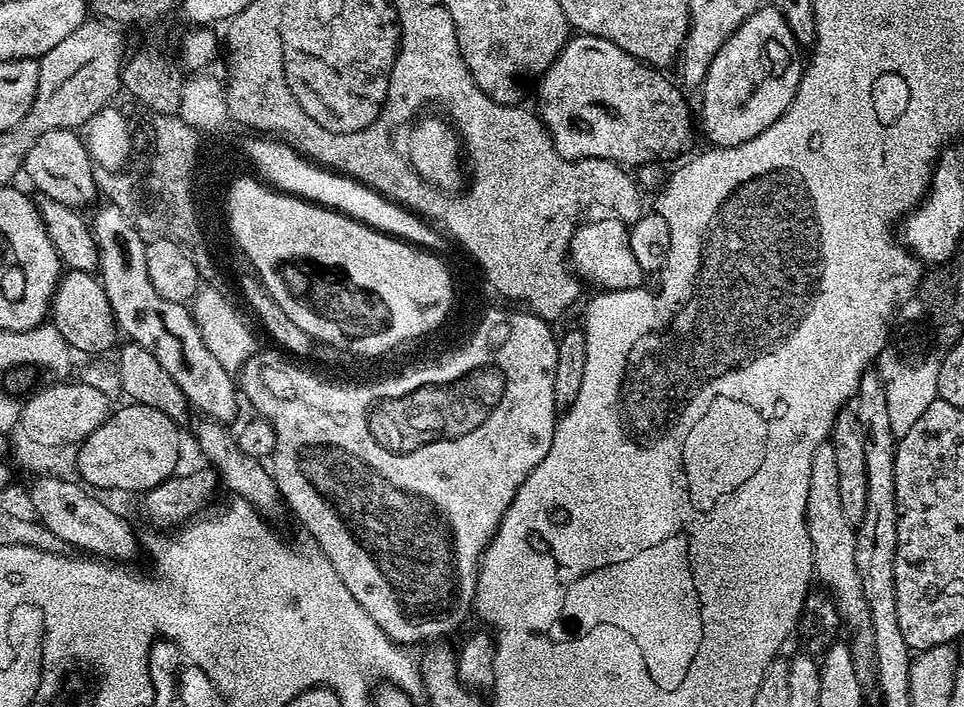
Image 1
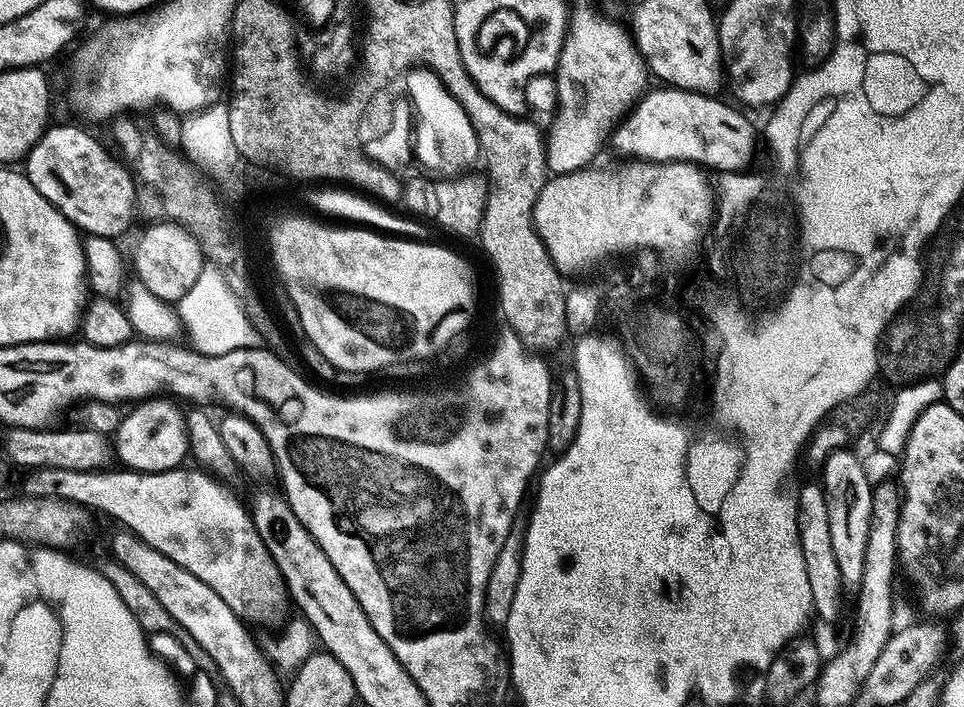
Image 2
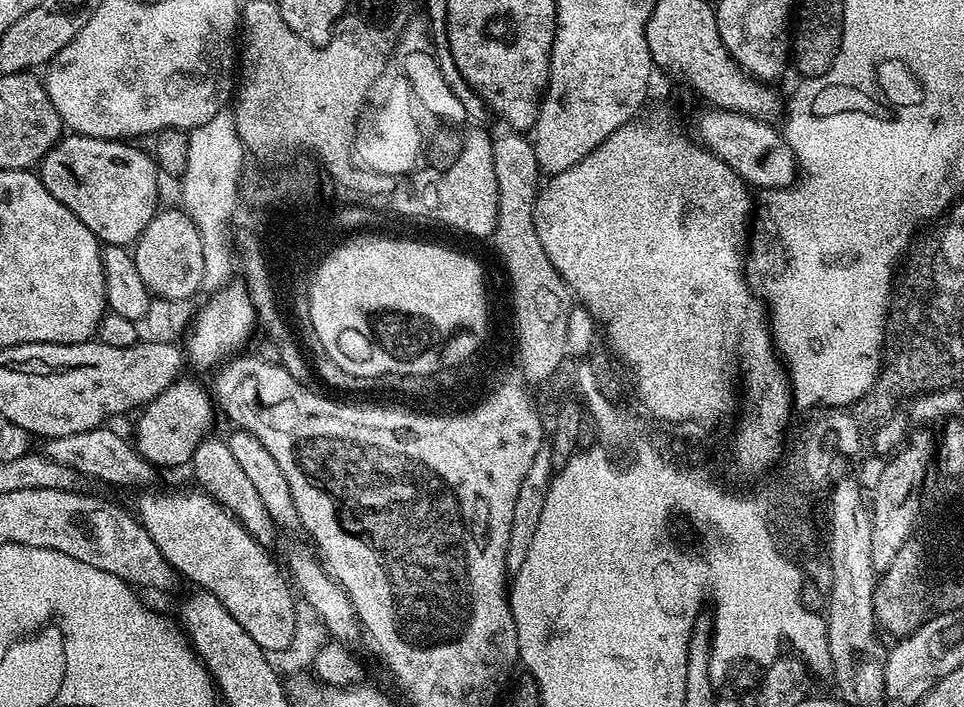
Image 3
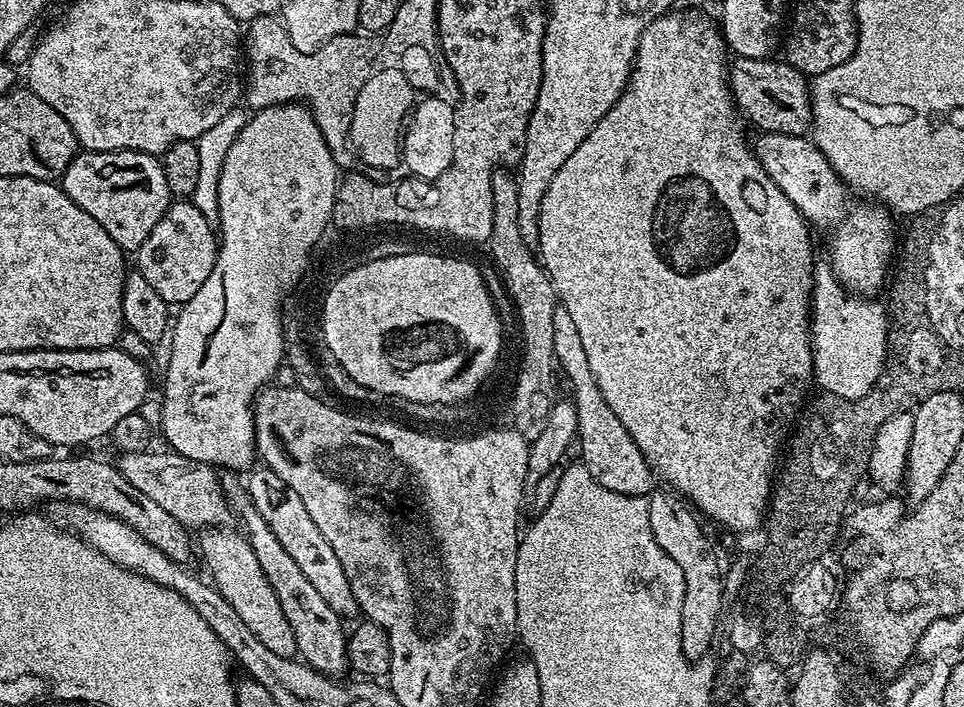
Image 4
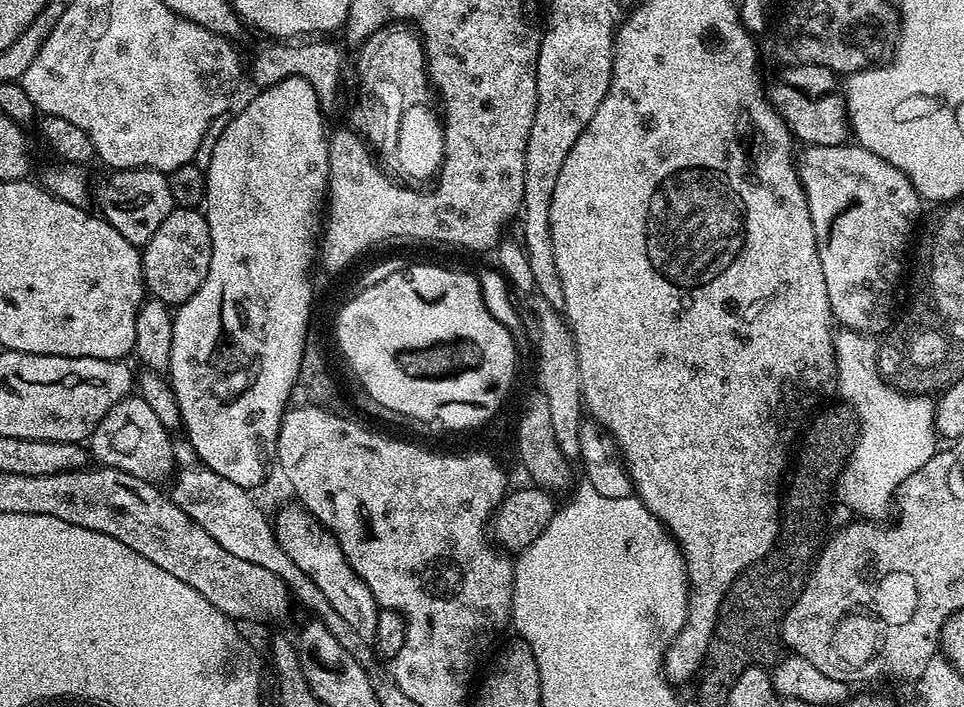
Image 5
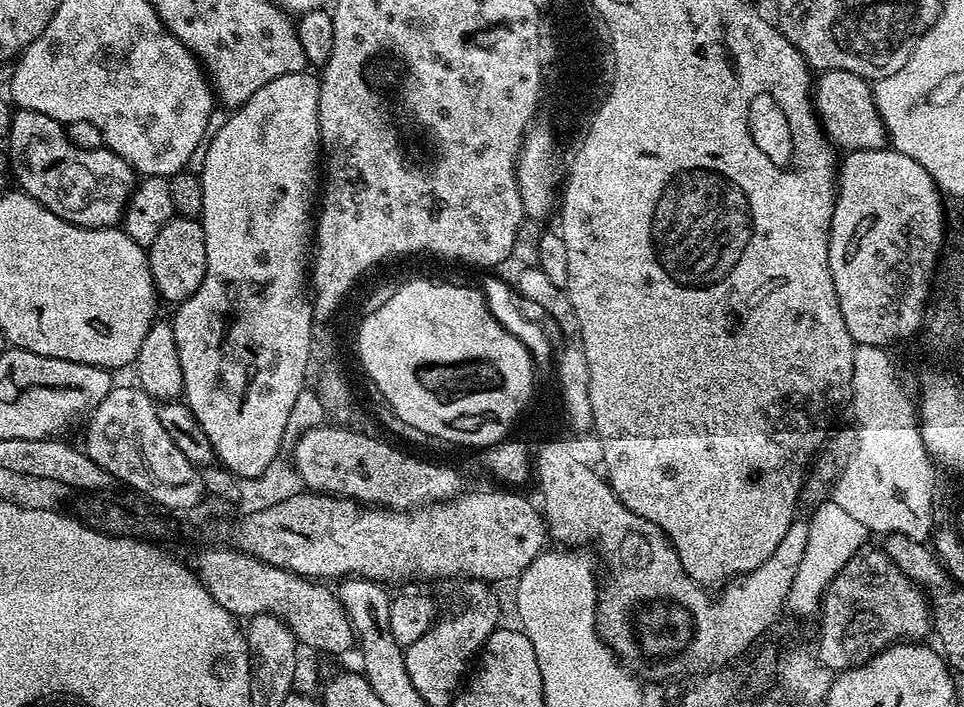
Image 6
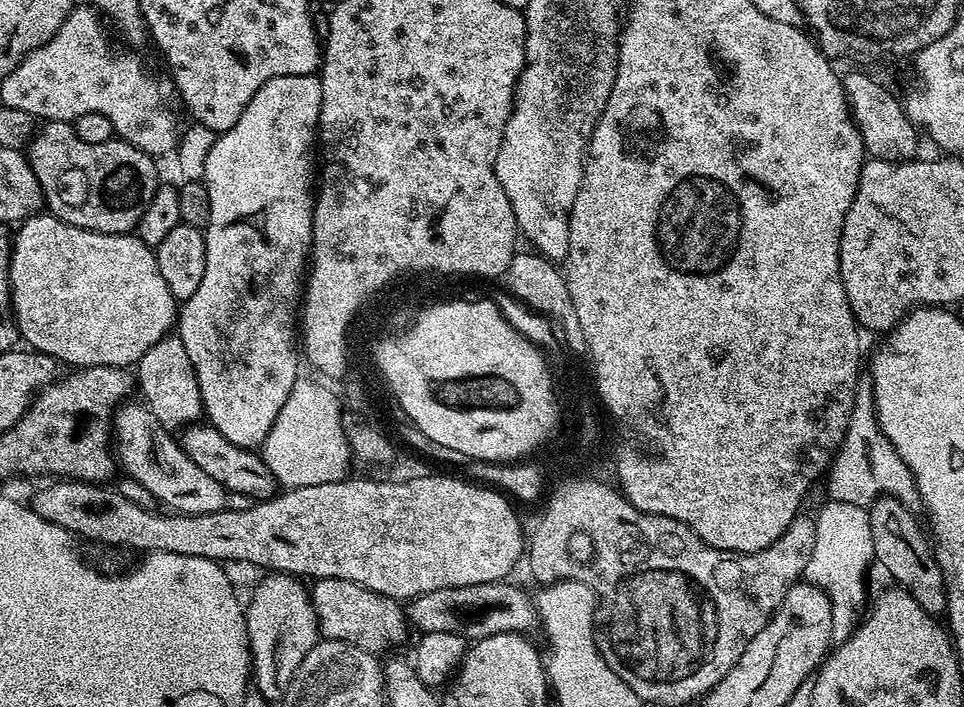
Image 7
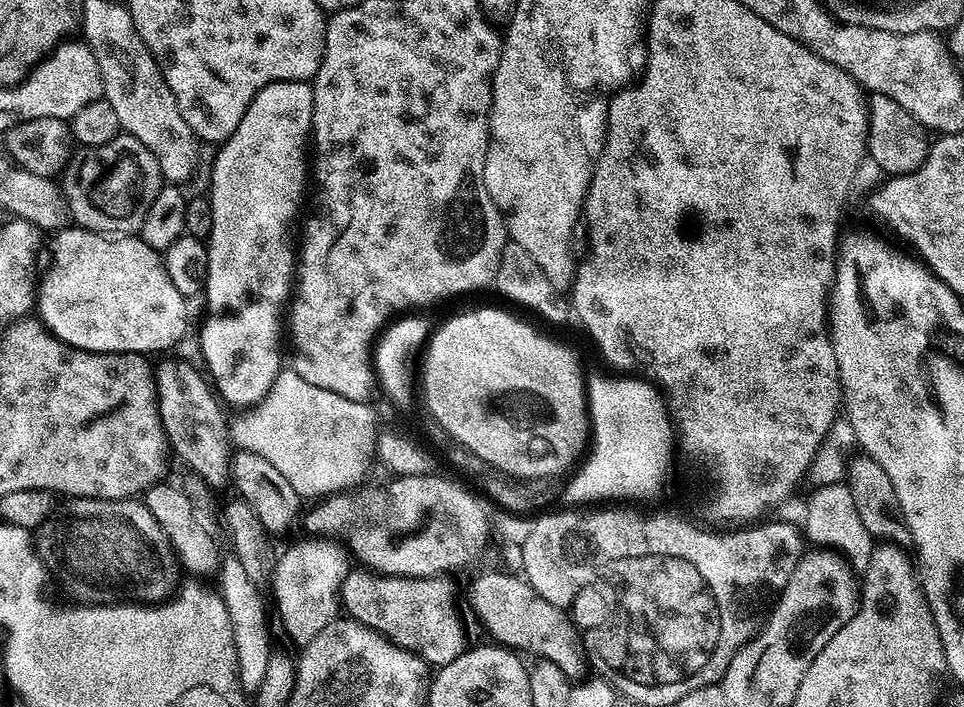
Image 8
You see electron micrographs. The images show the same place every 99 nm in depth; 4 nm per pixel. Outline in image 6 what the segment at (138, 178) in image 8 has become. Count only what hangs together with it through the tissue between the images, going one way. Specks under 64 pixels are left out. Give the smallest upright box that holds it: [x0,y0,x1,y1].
[6,108,138,228]

